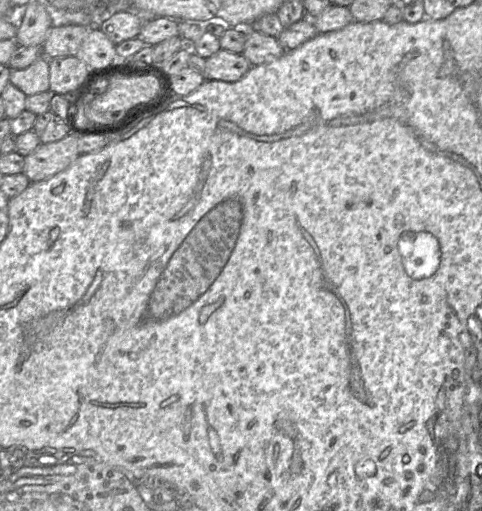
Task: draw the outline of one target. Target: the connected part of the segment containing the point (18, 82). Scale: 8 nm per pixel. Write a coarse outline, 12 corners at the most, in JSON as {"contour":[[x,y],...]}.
{"contour":[[49,59],[11,70],[9,81],[27,96],[49,91]]}

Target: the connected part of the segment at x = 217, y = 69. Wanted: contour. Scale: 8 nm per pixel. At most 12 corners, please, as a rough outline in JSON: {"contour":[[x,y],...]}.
{"contour":[[222,48],[206,58],[206,80],[235,82],[250,69],[242,53]]}

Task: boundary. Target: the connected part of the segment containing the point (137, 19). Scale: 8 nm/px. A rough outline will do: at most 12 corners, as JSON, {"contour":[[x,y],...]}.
{"contour":[[115,13],[100,30],[115,44],[136,38],[143,16]]}

